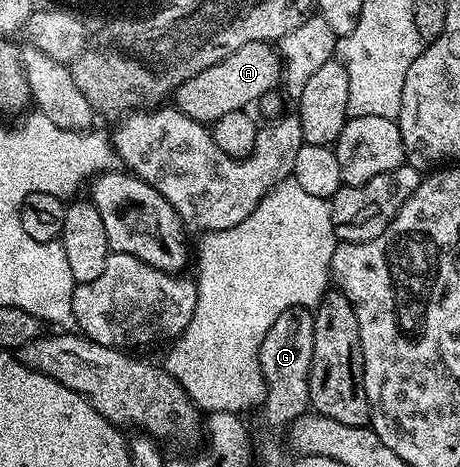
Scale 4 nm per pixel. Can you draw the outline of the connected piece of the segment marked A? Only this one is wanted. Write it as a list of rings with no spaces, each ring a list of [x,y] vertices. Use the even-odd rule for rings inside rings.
[[[250,42],[215,66],[188,78],[174,90],[172,100],[179,112],[203,124],[213,124],[225,114],[247,109],[250,102],[276,88],[281,83],[281,74],[282,61],[277,51],[268,42]]]

